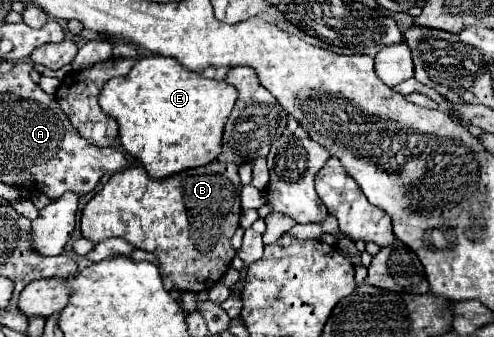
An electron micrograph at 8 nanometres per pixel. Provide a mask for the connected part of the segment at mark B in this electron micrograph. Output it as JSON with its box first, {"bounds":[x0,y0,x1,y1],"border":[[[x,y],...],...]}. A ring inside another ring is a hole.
{"bounds":[81,161,241,291],"border":[[[213,161],[161,181],[151,179],[143,167],[127,167],[115,173],[85,205],[81,233],[93,243],[121,237],[137,249],[151,251],[161,263],[167,291],[209,291],[227,273],[235,255],[229,241],[239,227],[239,193],[241,183],[235,165]]]}

